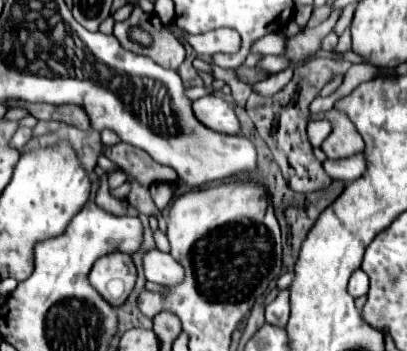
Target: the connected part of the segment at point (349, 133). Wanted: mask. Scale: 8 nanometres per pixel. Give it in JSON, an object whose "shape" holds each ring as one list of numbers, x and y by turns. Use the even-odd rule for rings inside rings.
{"shape":[[327,110,327,112,319,112,319,114,311,114,311,120,329,120,333,130,327,136,327,140,323,142,323,152,327,154,327,158,337,160,337,158,347,158,351,154,359,154,363,152,363,138,361,134,357,134,353,122,347,118,347,114,343,114,341,110]]}

